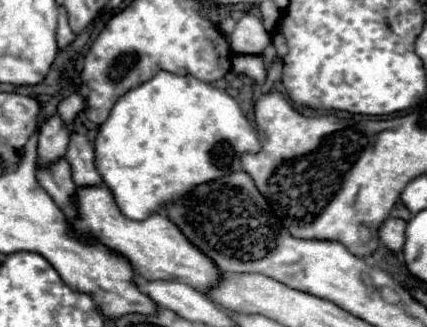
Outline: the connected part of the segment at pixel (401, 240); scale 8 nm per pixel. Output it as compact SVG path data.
M387 218L379 228L379 238L389 250L401 250L405 244L405 228L407 228L405 220Z

